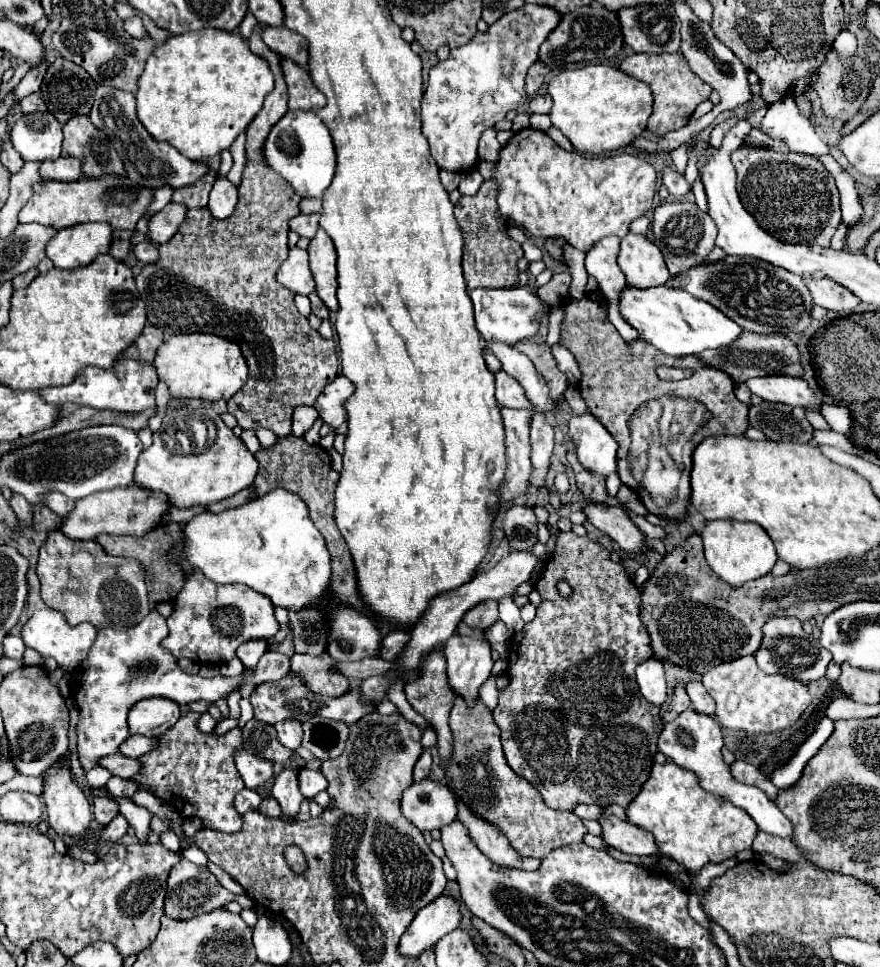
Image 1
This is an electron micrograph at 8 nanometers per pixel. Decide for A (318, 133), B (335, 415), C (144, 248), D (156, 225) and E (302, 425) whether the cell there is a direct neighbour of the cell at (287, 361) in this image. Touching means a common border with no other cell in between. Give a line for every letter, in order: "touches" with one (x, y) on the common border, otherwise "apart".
A: touches (268, 167)
B: touches (323, 388)
C: touches (154, 261)
D: touches (178, 228)
E: touches (292, 414)

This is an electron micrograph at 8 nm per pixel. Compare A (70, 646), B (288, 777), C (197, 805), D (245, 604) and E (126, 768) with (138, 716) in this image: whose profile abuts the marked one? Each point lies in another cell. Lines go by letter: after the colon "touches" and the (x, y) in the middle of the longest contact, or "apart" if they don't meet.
A: apart
B: apart
C: touches (169, 728)
D: apart
E: apart

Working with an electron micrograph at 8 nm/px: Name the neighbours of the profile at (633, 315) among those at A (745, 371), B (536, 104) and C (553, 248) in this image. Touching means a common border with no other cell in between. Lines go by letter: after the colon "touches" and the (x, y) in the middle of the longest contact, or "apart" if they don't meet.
A: touches (721, 346)
B: apart
C: apart

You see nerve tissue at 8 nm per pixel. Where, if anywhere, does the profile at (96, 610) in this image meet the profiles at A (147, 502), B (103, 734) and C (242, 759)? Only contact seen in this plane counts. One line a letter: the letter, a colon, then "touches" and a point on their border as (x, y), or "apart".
A: touches (73, 538)
B: touches (127, 628)
C: apart

